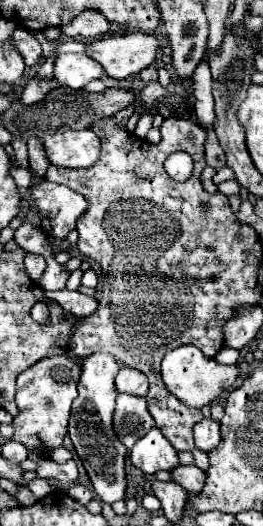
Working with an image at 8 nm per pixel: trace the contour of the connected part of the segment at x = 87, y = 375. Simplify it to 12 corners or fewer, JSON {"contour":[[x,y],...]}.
{"contour":[[113,355],[83,361],[69,439],[103,503],[125,499]]}

